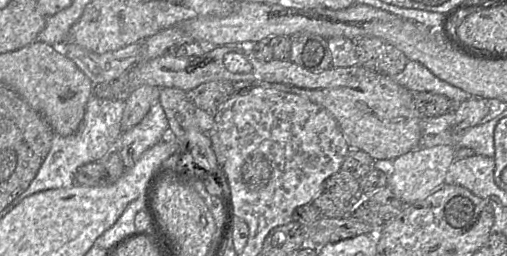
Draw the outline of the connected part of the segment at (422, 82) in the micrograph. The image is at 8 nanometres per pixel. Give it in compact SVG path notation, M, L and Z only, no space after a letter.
M408 60L405 68L392 78L396 83L413 93L428 92L444 95L456 105L471 98L471 95L439 79L417 61Z

